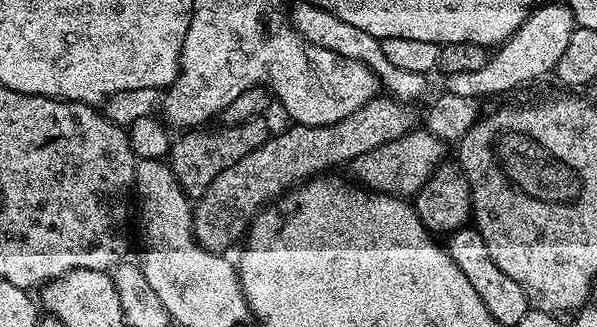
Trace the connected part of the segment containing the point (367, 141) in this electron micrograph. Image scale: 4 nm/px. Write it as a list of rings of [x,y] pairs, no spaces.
[[[377,96],[362,104],[358,112],[350,112],[350,116],[334,124],[308,126],[295,123],[289,132],[271,135],[262,147],[220,172],[203,196],[197,199],[193,207],[196,242],[207,251],[227,253],[227,249],[245,235],[261,208],[288,189],[331,171],[328,169],[334,166],[351,164],[358,156],[374,152],[374,148],[382,148],[382,144],[390,144],[390,140],[411,134],[417,125],[412,109],[411,105],[391,96]]]

